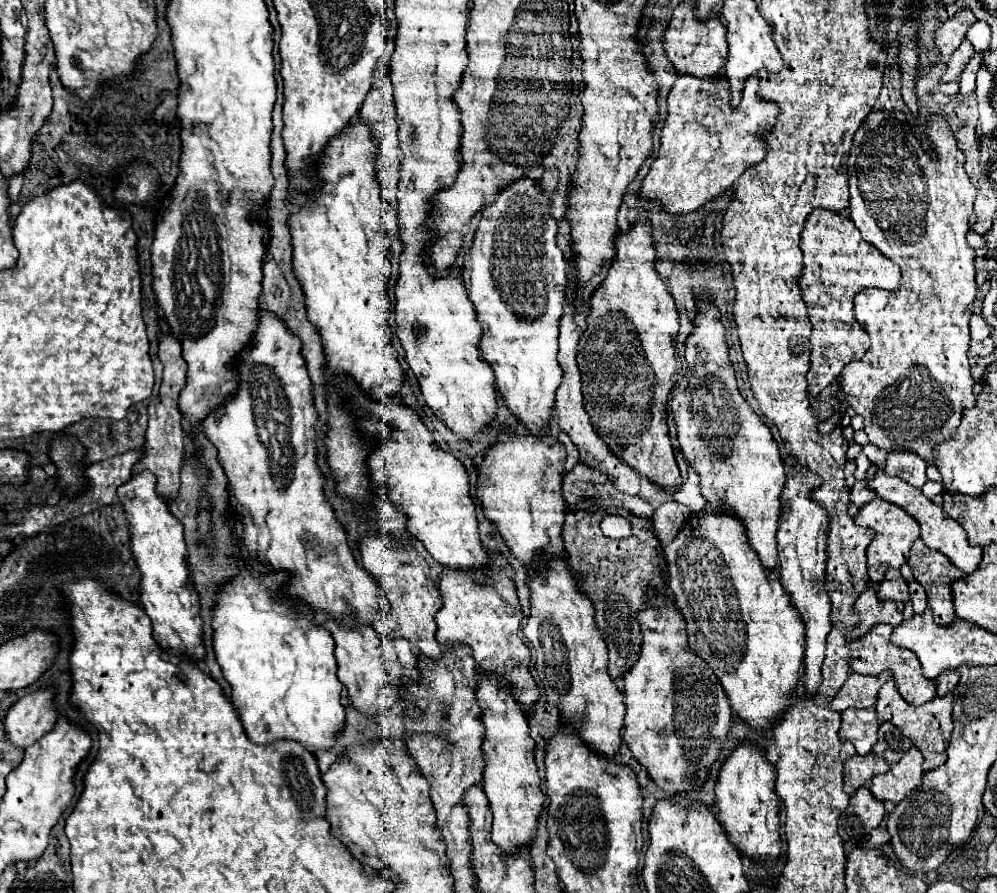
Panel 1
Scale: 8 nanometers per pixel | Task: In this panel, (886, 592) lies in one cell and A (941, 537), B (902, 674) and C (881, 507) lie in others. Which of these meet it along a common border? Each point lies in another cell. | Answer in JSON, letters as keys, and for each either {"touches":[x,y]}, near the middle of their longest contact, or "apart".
{"A":"apart","B":"apart","C":{"touches":[885,570]}}

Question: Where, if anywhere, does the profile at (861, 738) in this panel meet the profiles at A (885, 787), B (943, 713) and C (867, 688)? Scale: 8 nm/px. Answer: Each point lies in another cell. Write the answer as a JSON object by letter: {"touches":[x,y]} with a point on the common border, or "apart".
{"A":"apart","B":{"touches":[876,713]},"C":{"touches":[856,707]}}

